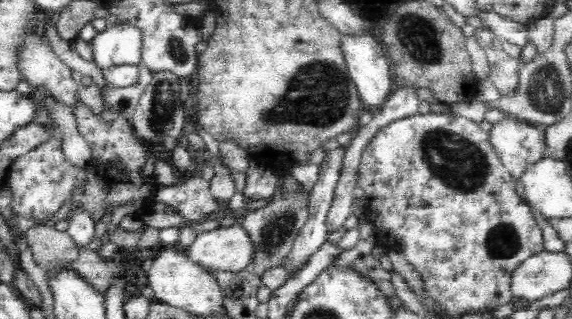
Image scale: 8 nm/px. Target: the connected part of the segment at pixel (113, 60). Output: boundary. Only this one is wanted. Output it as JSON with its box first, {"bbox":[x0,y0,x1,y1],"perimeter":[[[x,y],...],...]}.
{"bbox":[89,22,142,70],"perimeter":[[[128,22],[108,25],[89,42],[92,60],[100,70],[142,61],[142,29]]]}

